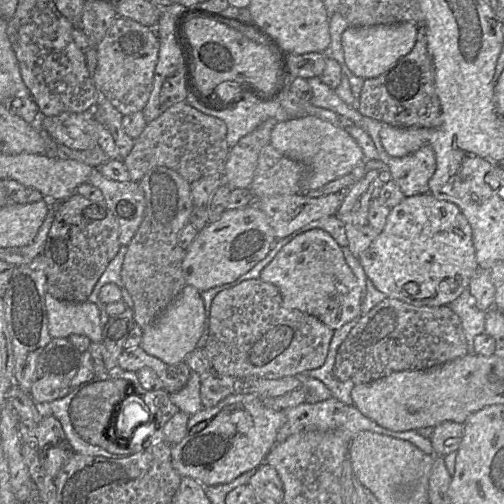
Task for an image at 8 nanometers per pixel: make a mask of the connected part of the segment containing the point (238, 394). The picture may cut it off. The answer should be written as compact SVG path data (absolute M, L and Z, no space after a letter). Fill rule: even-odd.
M236 391L216 406L190 416L185 437L172 445L172 465L181 477L193 478L203 486L229 483L264 463L284 422L284 410L266 407L252 392Z

